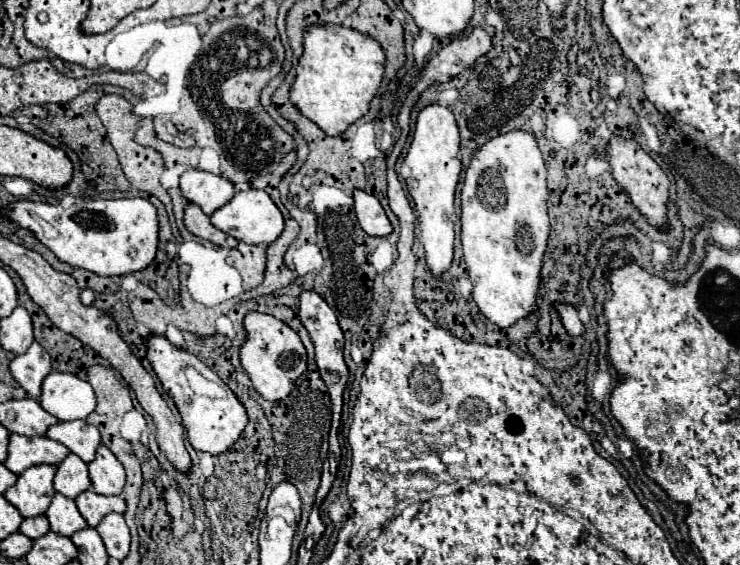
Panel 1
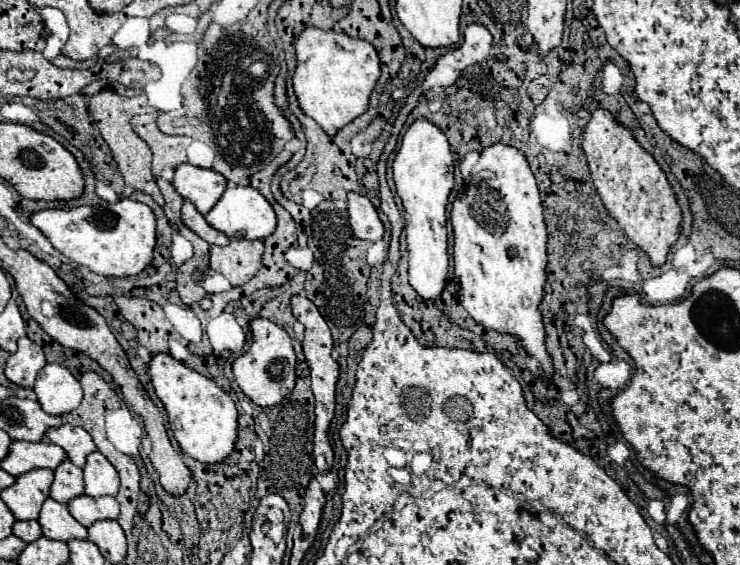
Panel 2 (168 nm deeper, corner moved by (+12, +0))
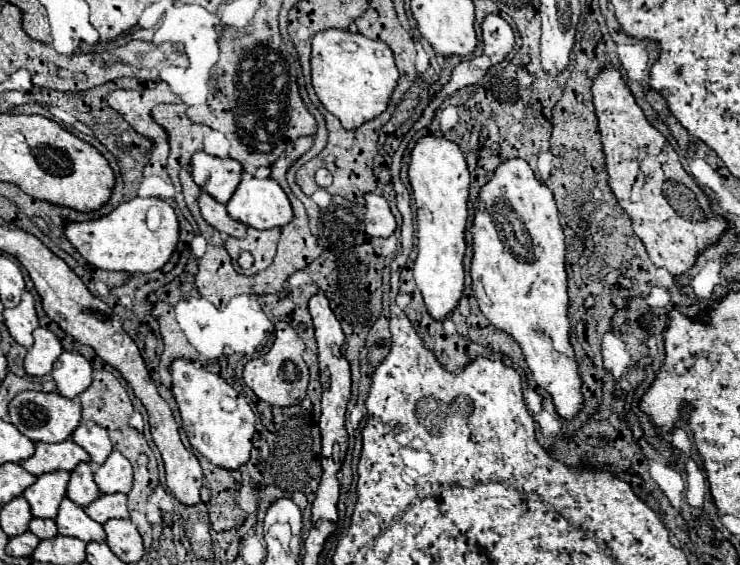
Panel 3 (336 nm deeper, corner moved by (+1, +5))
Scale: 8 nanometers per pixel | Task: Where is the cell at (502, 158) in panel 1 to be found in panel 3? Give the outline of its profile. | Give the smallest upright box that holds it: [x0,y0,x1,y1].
[471,159,583,419]

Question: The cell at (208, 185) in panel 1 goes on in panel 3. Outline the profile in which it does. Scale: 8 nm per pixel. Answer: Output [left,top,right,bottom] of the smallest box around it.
[191,151,241,203]

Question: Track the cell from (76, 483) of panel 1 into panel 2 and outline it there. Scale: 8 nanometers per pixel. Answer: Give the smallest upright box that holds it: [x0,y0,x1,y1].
[50,460,84,504]

